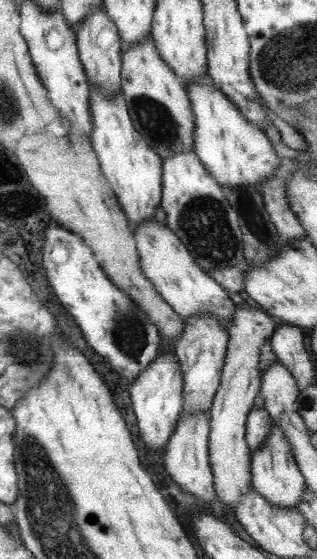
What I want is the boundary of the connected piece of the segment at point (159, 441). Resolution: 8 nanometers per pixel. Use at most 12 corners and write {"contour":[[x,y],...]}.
{"contour":[[159,351],[130,383],[148,449],[164,450],[183,412],[174,354]]}

